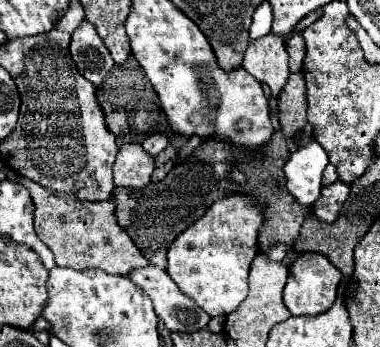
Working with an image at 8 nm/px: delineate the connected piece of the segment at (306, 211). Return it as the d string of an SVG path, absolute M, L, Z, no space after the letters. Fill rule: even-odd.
M291 73L289 81L279 93L279 123L281 129L277 129L271 139L265 143L263 151L255 155L253 149L237 147L233 143L227 143L223 139L207 139L201 143L199 151L195 151L189 159L183 163L177 163L173 171L159 183L147 185L143 191L127 191L123 187L117 187L113 191L115 201L115 215L119 225L127 231L127 235L133 239L133 243L139 247L143 257L151 265L157 265L161 269L167 267L167 251L175 237L185 231L195 219L199 219L205 209L225 197L227 193L247 193L257 197L259 203L267 203L265 225L259 233L259 249L267 251L273 245L285 245L287 251L293 249L299 229L307 215L311 215L311 207L299 205L295 197L289 193L285 183L283 165L289 159L289 145L287 141L295 139L295 135L305 127L307 117L307 101L305 101L305 77L301 73ZM233 169L239 169L245 175L245 183L235 183L229 175Z

